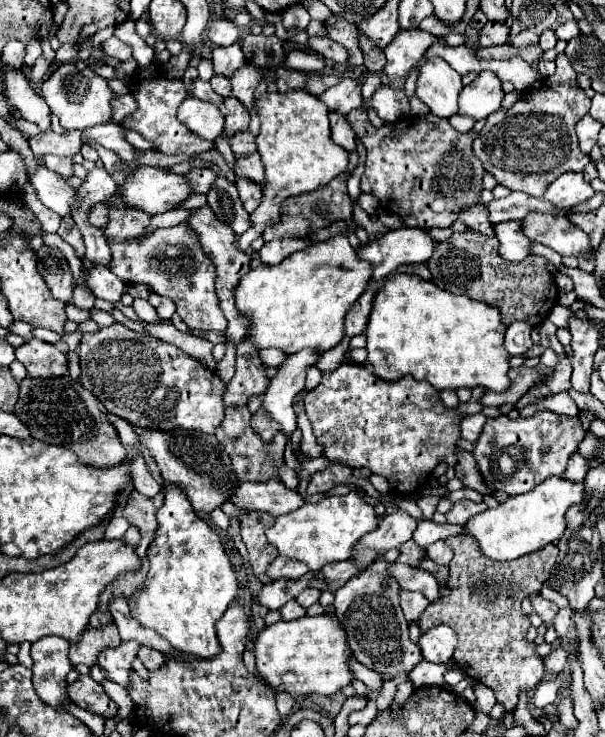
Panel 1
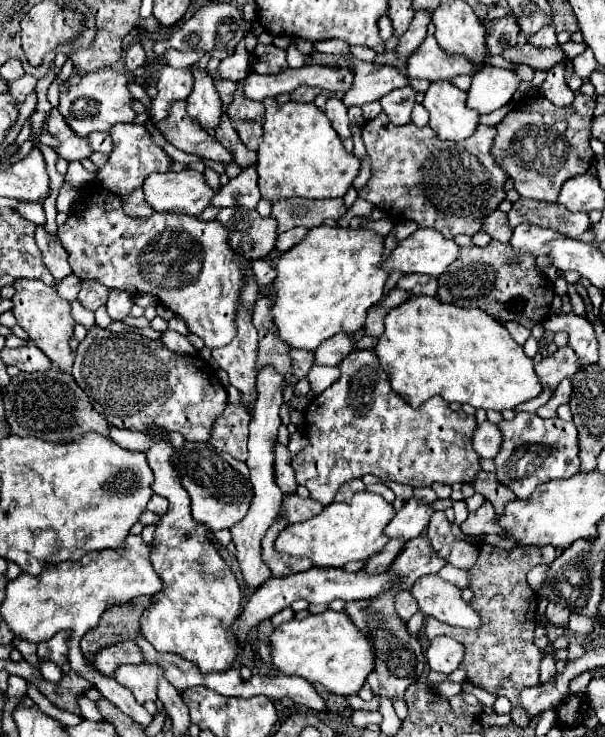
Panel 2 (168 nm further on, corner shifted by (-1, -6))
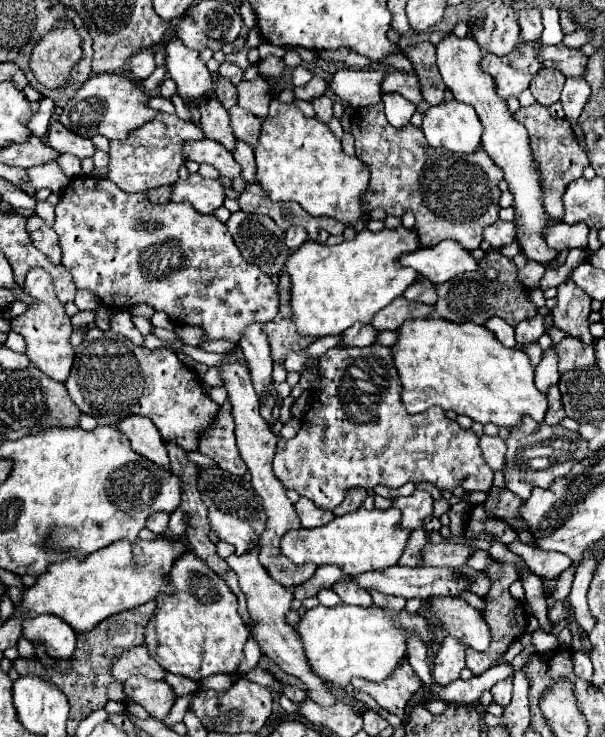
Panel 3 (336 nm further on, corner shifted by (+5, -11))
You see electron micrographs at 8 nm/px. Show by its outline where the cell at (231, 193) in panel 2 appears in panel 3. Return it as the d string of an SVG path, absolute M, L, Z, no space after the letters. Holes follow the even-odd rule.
M237 140L237 142L235 142L235 148L233 148L233 156L235 156L235 160L241 164L241 168L243 168L241 178L247 180L247 182L253 182L253 180L255 180L253 148L251 148L249 144L243 144L243 140Z

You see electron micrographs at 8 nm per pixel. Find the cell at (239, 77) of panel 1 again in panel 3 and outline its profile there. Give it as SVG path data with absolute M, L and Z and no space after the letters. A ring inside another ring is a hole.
M337 70L329 86L337 98L355 108L377 104L381 100L381 80L385 70Z

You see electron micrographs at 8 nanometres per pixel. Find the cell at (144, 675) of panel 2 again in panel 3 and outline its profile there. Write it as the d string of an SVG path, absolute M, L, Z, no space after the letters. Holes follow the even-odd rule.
M131 676L125 682L125 694L131 696L133 702L141 704L157 720L163 720L175 704L173 688L169 688L167 682L149 680L145 676Z

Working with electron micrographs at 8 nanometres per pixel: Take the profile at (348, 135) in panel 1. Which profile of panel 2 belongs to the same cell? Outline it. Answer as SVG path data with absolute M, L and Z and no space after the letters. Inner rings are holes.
M329 97L325 105L325 115L329 117L333 129L337 131L339 139L349 139L351 137L351 127L349 127L349 117L347 117L347 107L337 97Z

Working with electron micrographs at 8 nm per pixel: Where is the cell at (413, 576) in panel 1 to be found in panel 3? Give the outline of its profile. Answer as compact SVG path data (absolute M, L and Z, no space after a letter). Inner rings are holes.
M433 598L429 606L441 620L447 634L459 638L465 646L485 652L491 642L491 632L483 620L483 614L471 608L461 598Z

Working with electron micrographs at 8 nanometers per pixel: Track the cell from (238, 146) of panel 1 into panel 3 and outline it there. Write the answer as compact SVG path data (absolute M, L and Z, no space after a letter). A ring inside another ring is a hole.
M233 106L229 110L229 114L231 114L231 126L233 126L233 132L235 132L235 138L245 140L247 144L255 146L257 140L259 140L259 134L261 134L261 122L263 120L245 112L239 106Z

